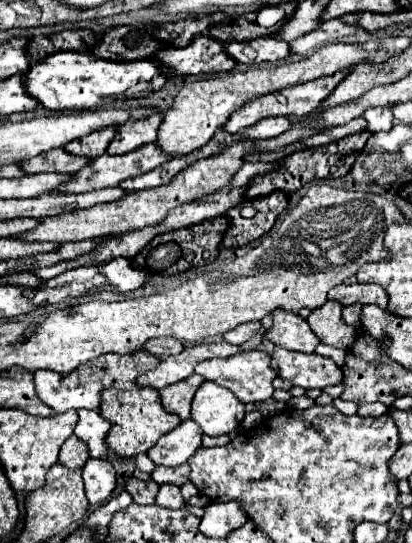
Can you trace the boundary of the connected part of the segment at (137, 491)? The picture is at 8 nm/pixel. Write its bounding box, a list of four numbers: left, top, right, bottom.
[126,478,158,504]

